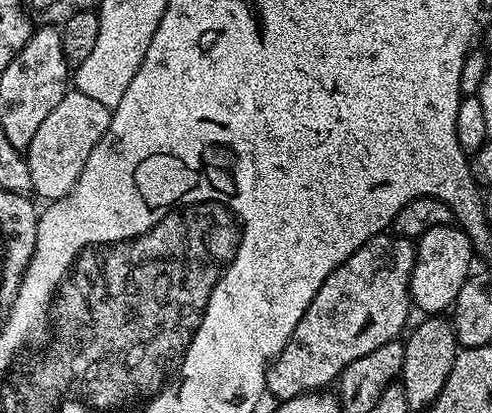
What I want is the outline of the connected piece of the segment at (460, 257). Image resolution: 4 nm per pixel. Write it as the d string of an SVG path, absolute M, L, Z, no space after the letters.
M453 224L435 226L415 241L417 257L409 279L409 298L425 314L441 314L452 309L459 290L471 275L469 263L475 260L475 245L463 229Z

